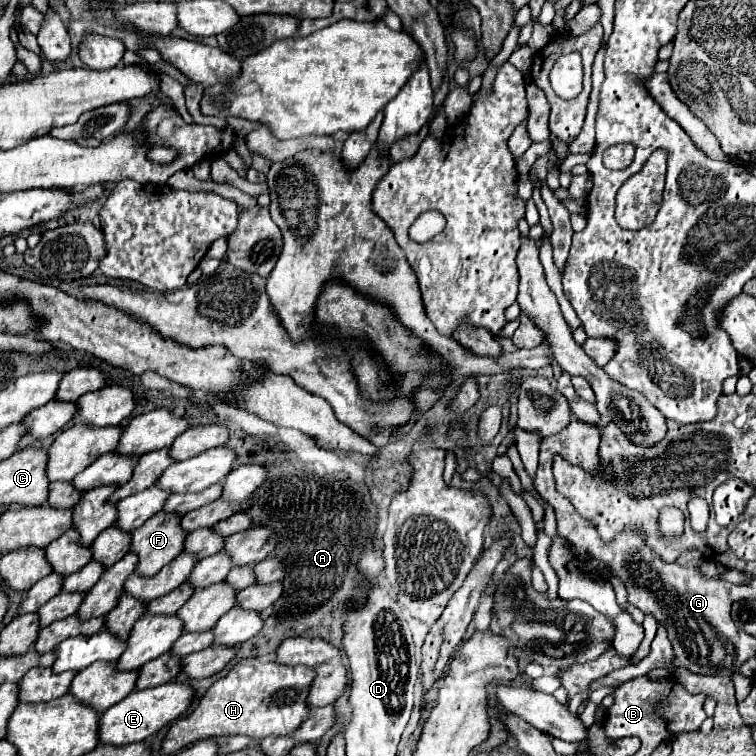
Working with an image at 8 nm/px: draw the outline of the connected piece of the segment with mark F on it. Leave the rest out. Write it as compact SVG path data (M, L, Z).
M156 513L130 535L130 553L138 555L136 575L152 577L182 553L186 533L178 529L180 515Z

